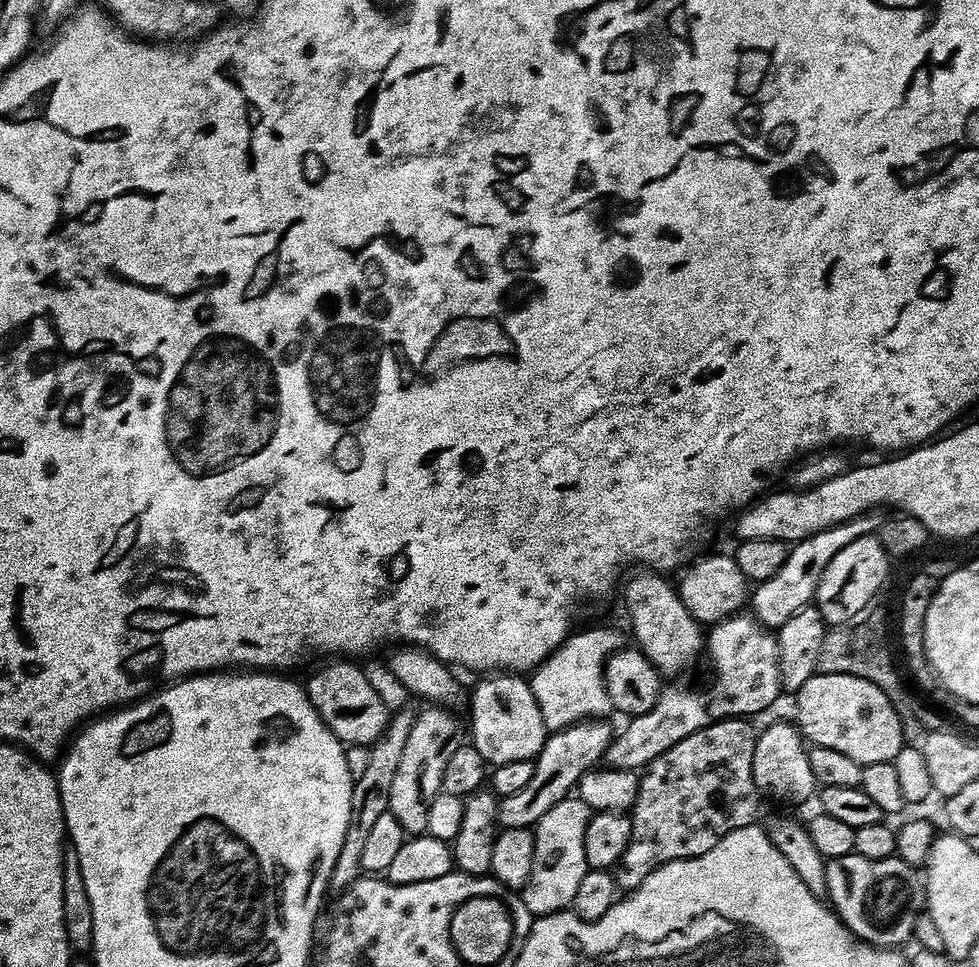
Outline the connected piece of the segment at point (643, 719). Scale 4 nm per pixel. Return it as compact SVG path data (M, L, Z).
M682 686L663 687L653 710L631 717L624 730L613 737L604 752L603 763L618 770L643 770L658 754L666 754L675 742L696 733L711 721L707 698L700 692Z

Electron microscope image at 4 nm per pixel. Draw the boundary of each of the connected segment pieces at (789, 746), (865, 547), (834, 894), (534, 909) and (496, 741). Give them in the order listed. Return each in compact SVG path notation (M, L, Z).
M776 722L757 735L754 746L754 782L757 792L765 797L773 796L784 804L800 804L817 795L818 785L814 770L810 768L808 748L793 723Z
M879 535L854 538L850 546L842 546L842 550L830 558L830 566L826 566L826 574L822 574L822 582L818 582L816 591L814 607L822 614L825 625L849 624L857 619L869 607L867 604L879 594L880 587L887 582L888 563L890 557Z
M852 851L849 856L834 856L826 863L826 898L832 910L857 940L863 940L865 944L877 948L895 949L913 939L916 920L926 908L924 880L921 873L919 876L916 872L919 872L917 865L907 864L896 854L877 860L862 857L856 851Z
M569 798L560 804L550 806L546 814L534 825L534 866L530 866L530 878L524 883L522 895L526 910L533 918L552 916L556 912L571 909L578 885L590 871L586 862L586 826L594 813L579 798Z
M492 674L470 692L472 736L470 742L492 766L502 762L535 760L542 750L546 729L532 685L520 674Z

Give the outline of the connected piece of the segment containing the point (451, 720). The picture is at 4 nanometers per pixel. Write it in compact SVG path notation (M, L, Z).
M428 706L417 711L416 721L406 746L402 749L402 759L394 773L394 783L390 789L388 811L402 822L405 833L426 833L426 813L430 811L430 802L439 794L442 786L442 774L446 771L446 761L450 754L462 743L457 713L444 707Z

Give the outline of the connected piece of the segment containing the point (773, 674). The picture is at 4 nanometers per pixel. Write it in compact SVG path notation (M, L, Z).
M737 614L713 625L707 633L705 649L716 676L712 698L718 706L726 698L727 715L755 716L770 707L782 693L776 637L755 617Z

